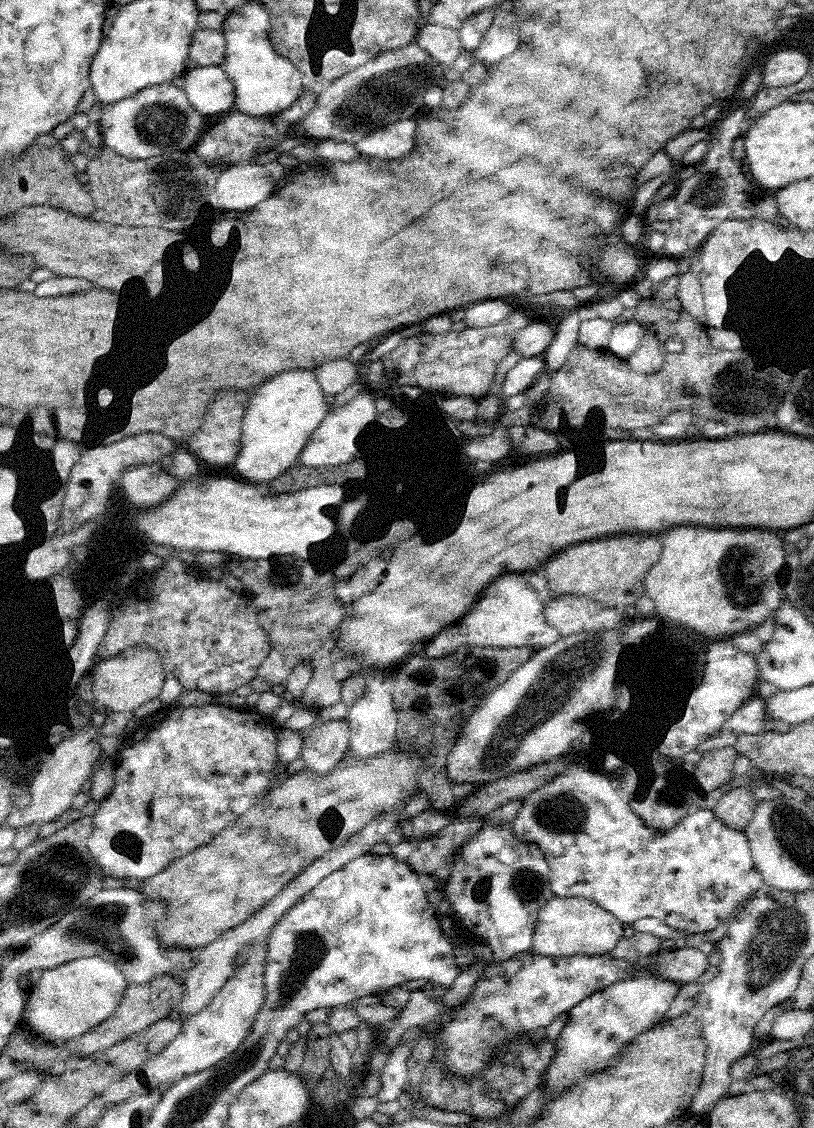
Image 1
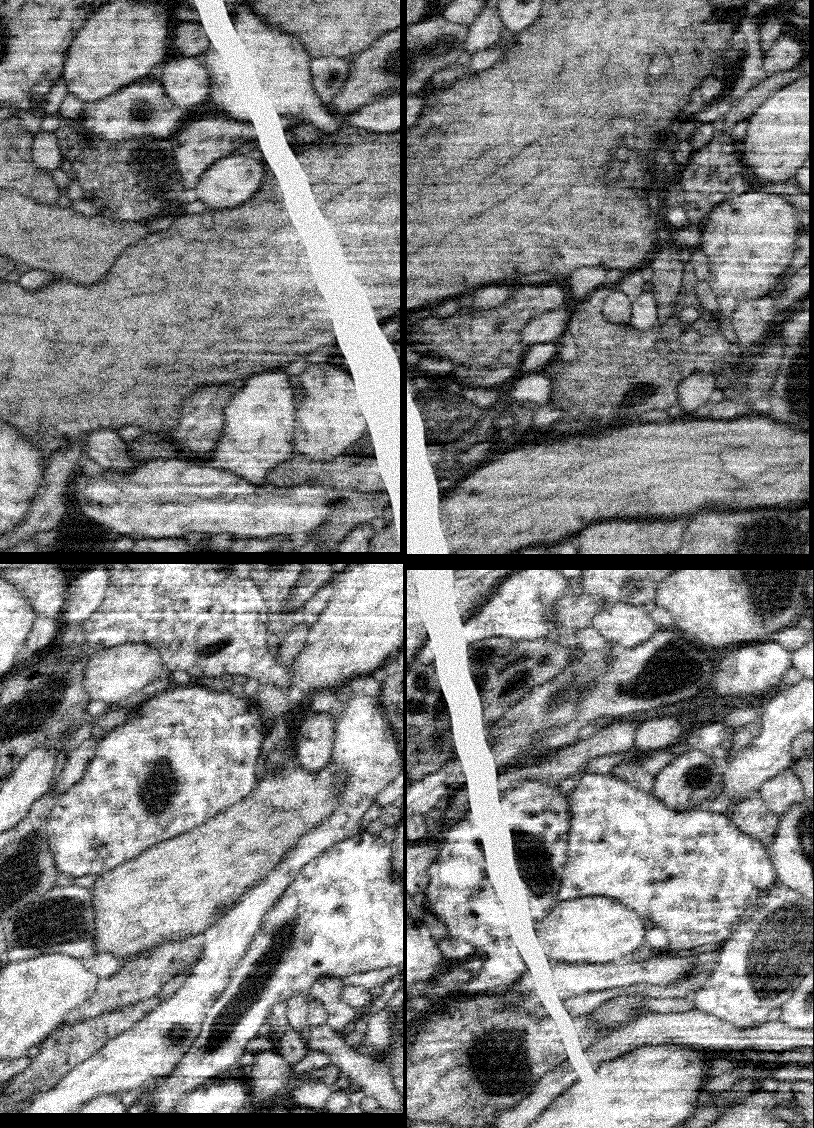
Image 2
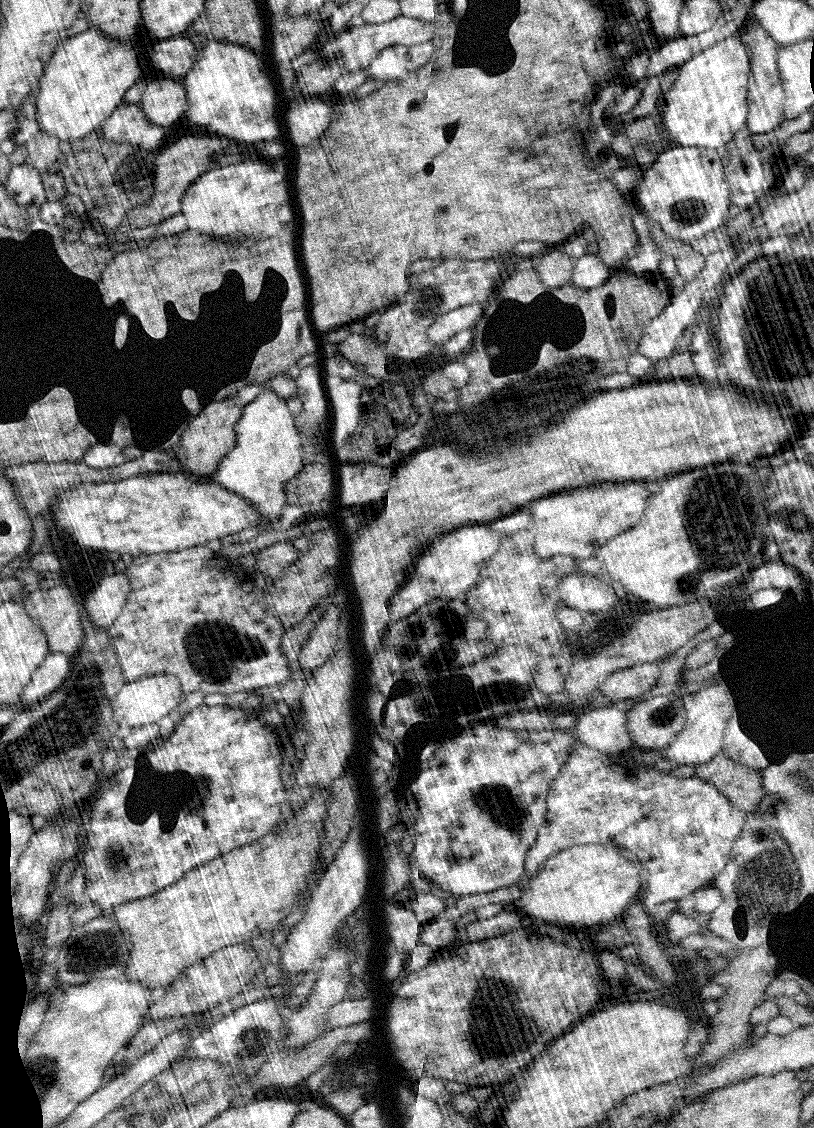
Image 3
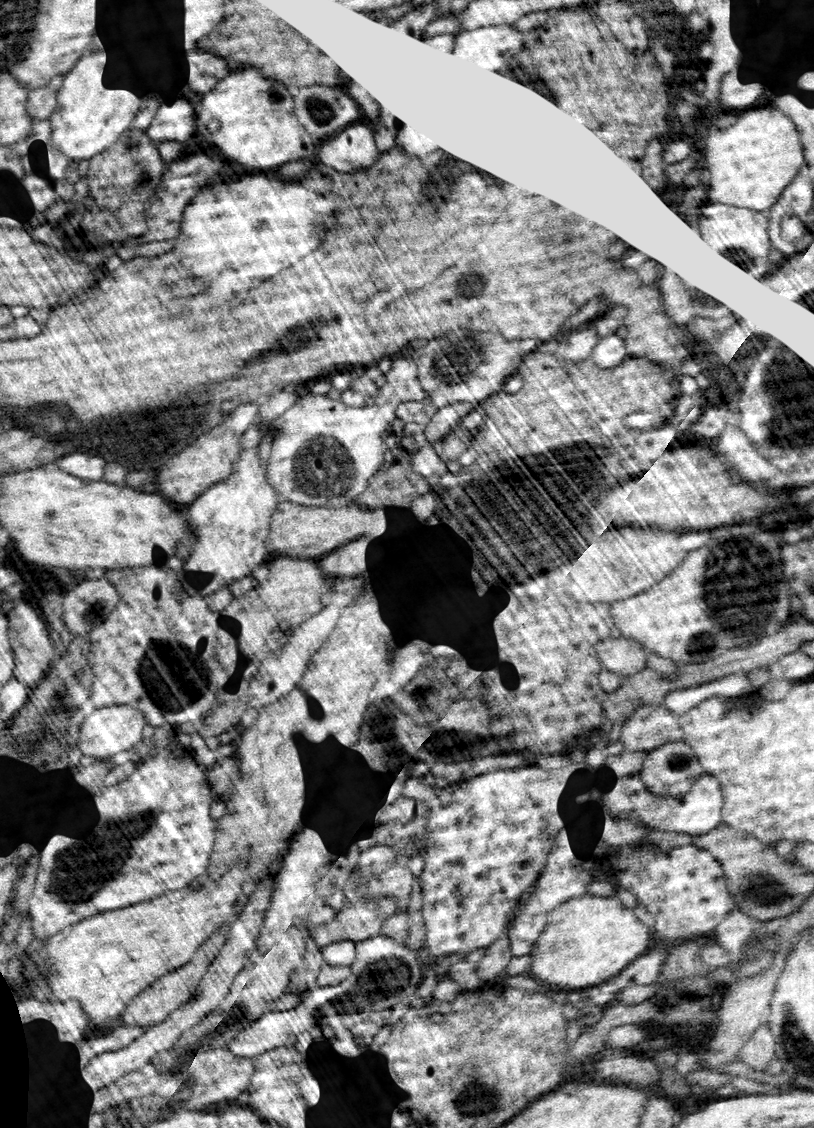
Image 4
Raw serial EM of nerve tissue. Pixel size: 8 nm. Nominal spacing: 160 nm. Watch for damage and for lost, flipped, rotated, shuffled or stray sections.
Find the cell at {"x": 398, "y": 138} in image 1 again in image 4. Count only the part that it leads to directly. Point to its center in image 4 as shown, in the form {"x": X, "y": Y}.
{"x": 357, "y": 147}

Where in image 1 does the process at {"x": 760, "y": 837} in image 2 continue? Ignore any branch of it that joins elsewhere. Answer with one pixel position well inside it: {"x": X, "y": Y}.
{"x": 737, "y": 808}

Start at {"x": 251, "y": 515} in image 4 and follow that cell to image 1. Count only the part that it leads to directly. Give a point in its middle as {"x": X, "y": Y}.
{"x": 287, "y": 410}

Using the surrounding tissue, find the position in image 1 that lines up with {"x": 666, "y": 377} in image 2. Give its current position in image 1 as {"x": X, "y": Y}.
{"x": 655, "y": 393}

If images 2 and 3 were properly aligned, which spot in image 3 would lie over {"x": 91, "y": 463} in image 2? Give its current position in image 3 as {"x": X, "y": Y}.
{"x": 102, "y": 487}

